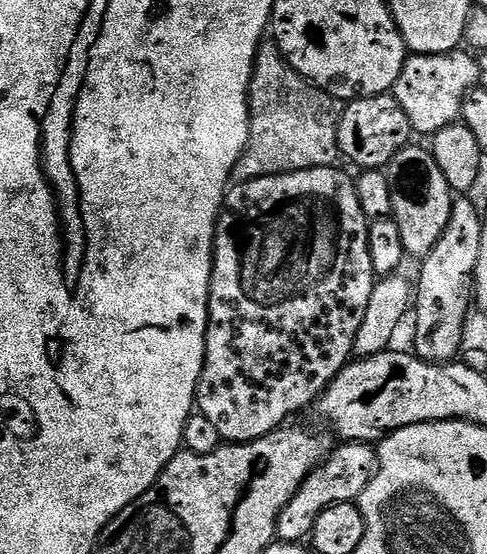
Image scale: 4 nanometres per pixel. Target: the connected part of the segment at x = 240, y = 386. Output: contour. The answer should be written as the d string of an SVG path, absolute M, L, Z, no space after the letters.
M337 166L317 167L297 171L291 175L269 175L247 183L231 186L226 192L226 201L218 217L218 231L214 234L214 272L210 278L208 301L208 329L206 330L206 360L198 382L197 410L212 425L227 443L251 443L279 430L297 411L313 408L325 393L326 387L342 371L354 355L354 338L360 333L360 321L372 297L376 276L369 256L369 226L364 209L360 209L360 197L356 197L355 180L349 179Z

